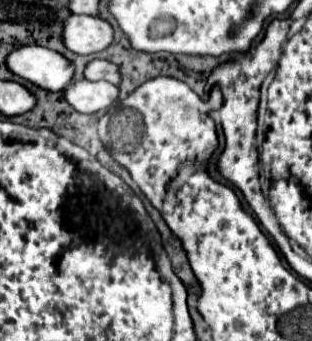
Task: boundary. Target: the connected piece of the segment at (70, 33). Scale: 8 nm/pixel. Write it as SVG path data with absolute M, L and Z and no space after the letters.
M71 16L63 22L63 44L75 54L95 54L113 42L113 28L97 16Z

